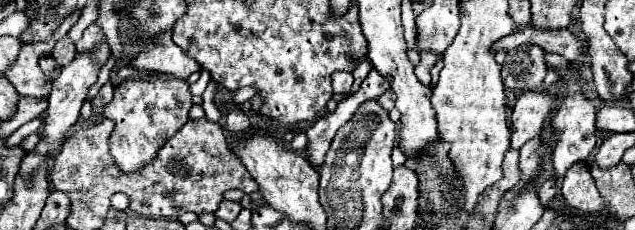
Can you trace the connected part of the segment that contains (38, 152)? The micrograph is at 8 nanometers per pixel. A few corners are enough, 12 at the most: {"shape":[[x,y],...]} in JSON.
{"shape":[[108,42],[78,54],[52,82],[42,140],[22,160],[30,178],[76,124]]}

